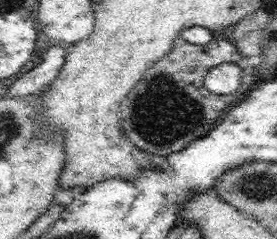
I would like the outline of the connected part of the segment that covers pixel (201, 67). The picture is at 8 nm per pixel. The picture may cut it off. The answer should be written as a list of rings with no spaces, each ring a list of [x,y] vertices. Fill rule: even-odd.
[[[182,36],[176,38],[168,54],[150,65],[142,80],[138,81],[138,84],[121,102],[121,128],[128,141],[140,151],[167,157],[172,153],[186,149],[190,142],[205,138],[212,131],[214,122],[218,120],[218,116],[222,112],[220,106],[226,108],[228,100],[226,100],[227,95],[219,96],[206,90],[202,80],[210,68],[222,63],[236,63],[243,68],[244,72],[248,72],[248,58],[240,54],[233,42],[225,39],[219,41],[212,39],[208,44],[199,45],[189,43]]]

